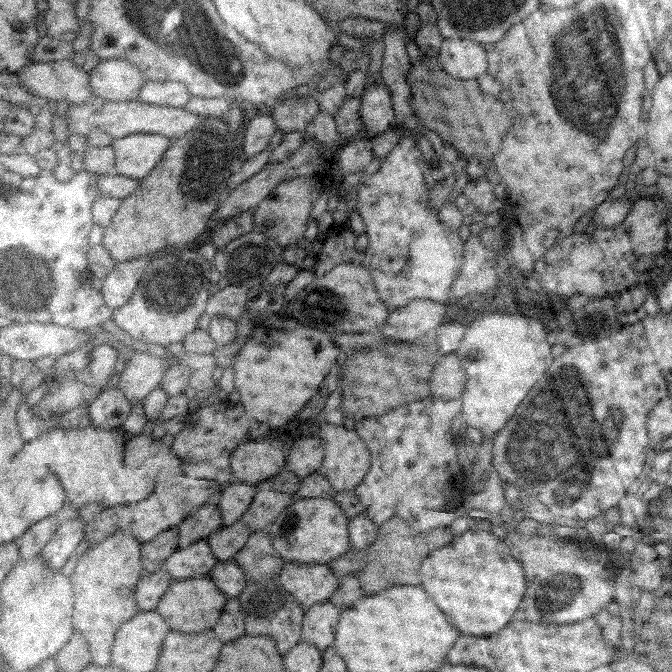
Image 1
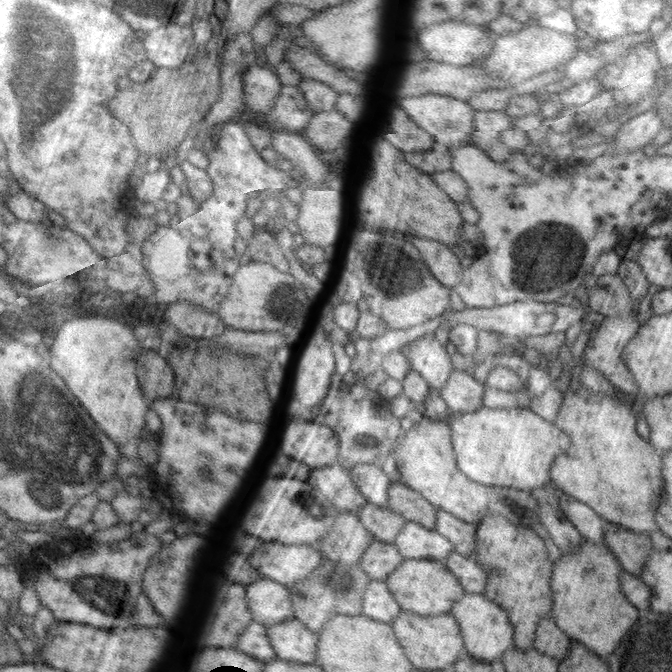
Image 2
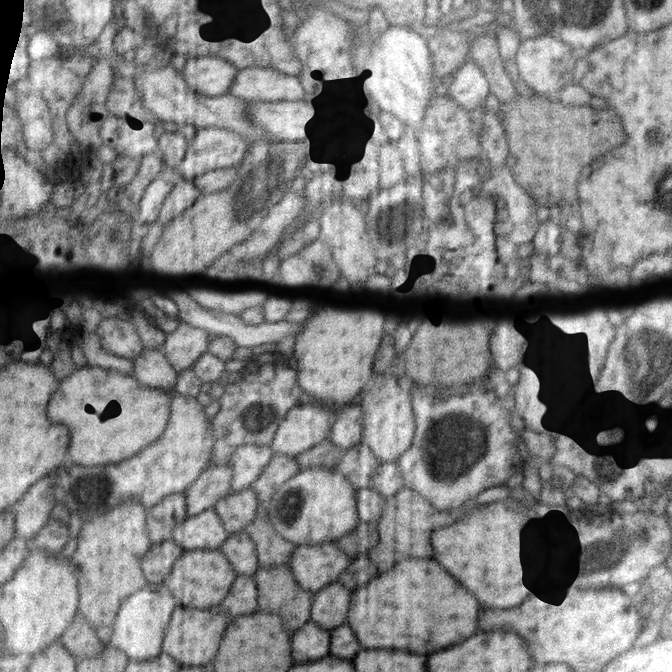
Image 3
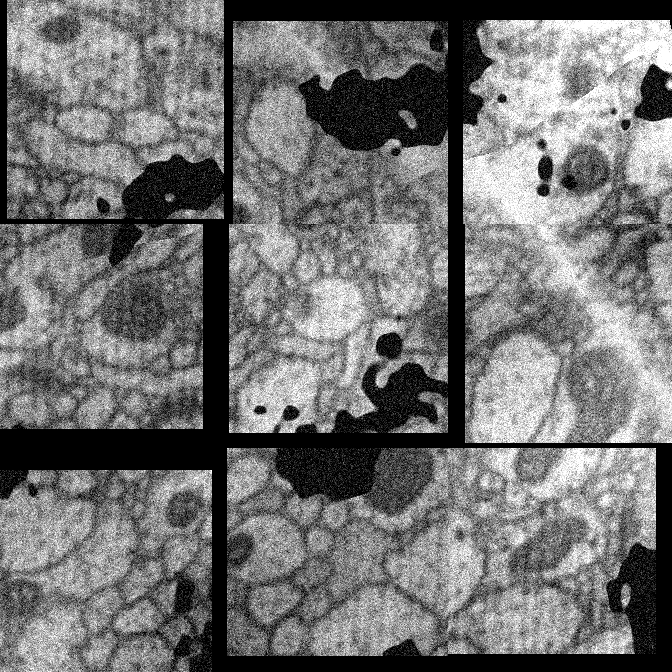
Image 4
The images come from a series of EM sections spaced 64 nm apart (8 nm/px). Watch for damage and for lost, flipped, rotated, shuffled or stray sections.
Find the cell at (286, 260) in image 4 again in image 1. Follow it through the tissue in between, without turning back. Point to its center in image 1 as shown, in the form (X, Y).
(283, 214)

